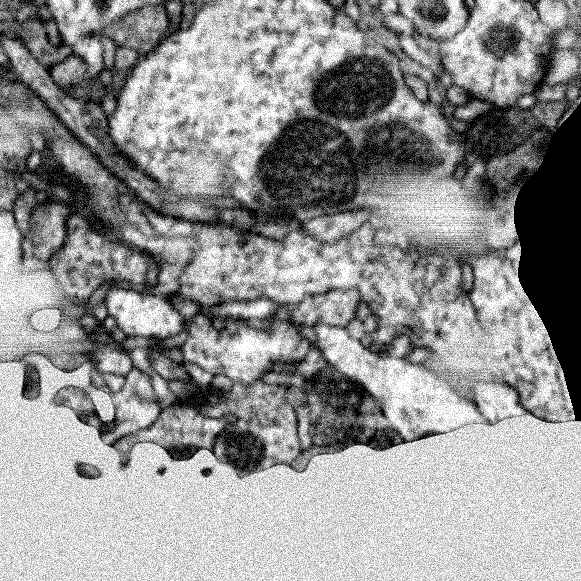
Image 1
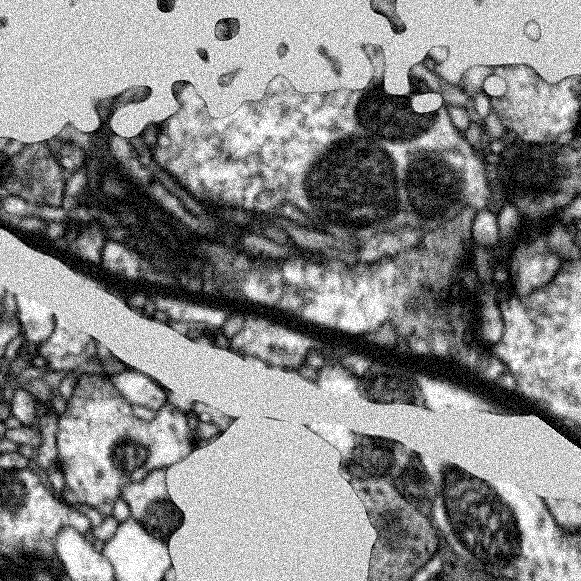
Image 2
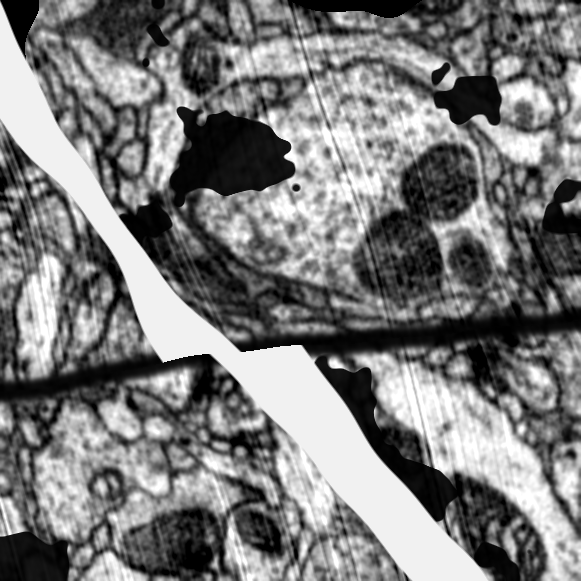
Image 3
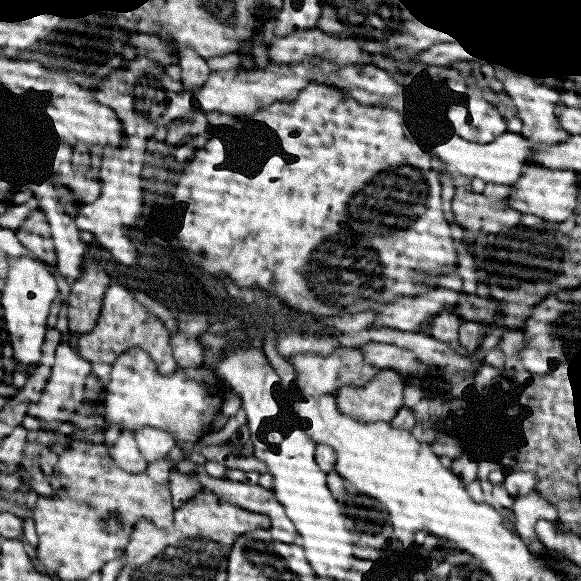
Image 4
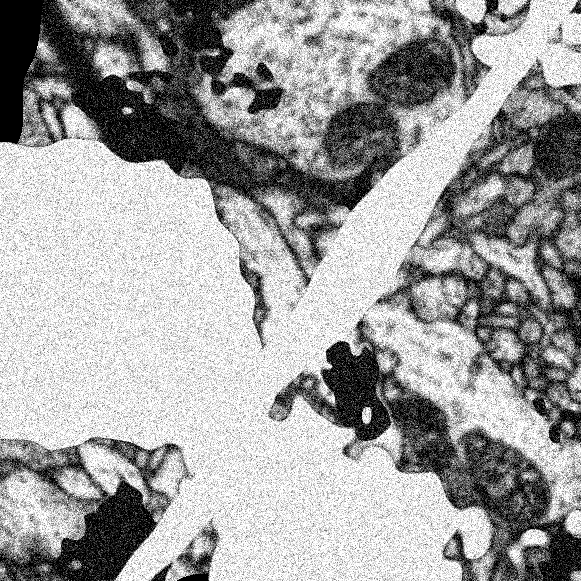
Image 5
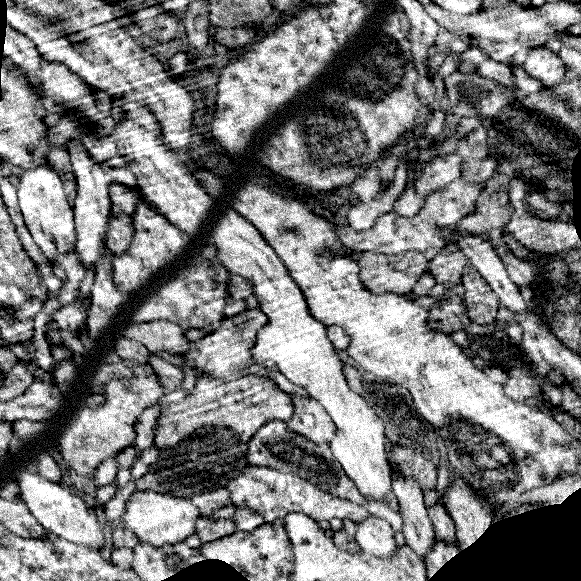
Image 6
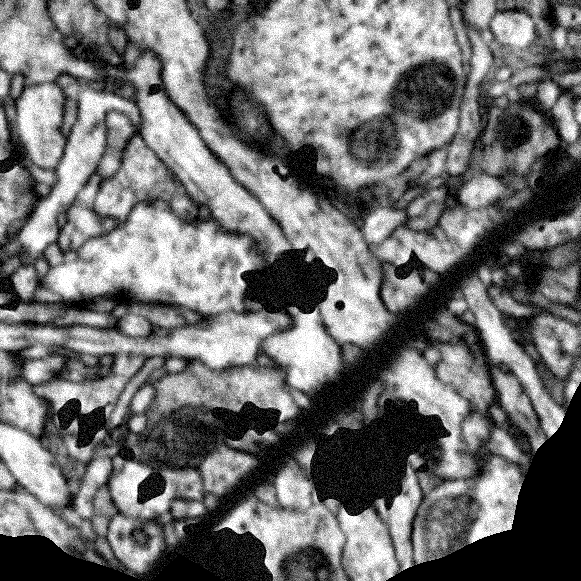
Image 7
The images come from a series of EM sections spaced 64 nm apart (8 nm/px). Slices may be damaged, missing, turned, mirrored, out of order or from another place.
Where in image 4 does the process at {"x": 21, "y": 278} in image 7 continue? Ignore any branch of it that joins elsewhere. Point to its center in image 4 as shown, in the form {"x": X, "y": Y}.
{"x": 11, "y": 451}

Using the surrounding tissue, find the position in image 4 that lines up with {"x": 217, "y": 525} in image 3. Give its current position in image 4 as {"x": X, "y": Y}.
{"x": 222, "y": 552}

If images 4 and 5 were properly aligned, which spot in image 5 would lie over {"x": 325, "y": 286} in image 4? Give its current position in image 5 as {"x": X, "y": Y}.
{"x": 337, "y": 154}

